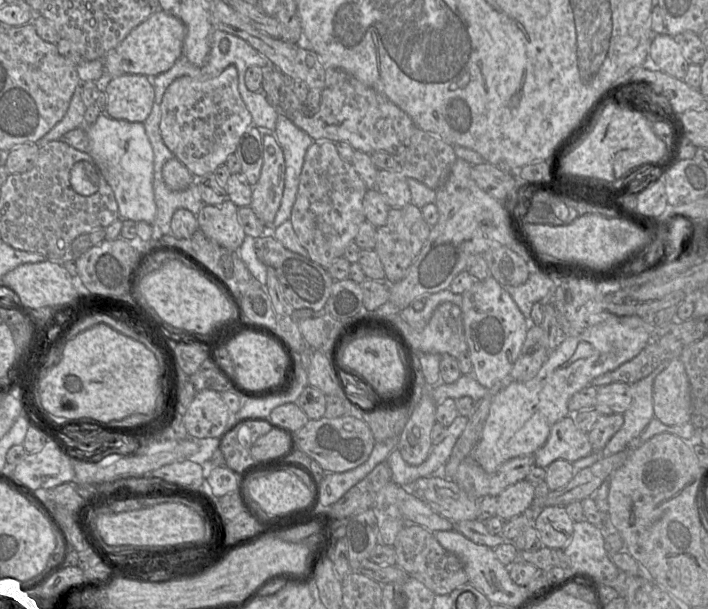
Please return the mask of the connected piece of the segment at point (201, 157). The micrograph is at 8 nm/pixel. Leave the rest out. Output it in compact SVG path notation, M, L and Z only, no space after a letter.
M230 65L212 79L199 80L182 76L173 81L165 91L161 102L161 137L167 148L195 178L214 173L220 165L225 164L227 157L235 153L242 135L253 125L252 116L239 93L238 81L237 68Z

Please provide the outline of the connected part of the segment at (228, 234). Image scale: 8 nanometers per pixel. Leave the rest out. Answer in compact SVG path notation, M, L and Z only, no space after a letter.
M230 199L217 205L204 205L196 215L199 229L219 245L230 250L238 250L246 236L238 219L238 208Z

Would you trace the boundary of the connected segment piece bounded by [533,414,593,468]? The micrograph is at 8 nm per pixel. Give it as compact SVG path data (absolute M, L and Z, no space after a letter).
M569 414L553 425L546 442L533 455L536 466L547 468L556 460L573 463L592 452L588 433L580 430Z

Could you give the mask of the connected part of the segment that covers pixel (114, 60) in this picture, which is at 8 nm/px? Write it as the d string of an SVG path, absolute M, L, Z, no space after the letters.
M159 10L130 31L114 49L102 59L105 83L125 74L157 76L169 70L182 57L186 35L185 24L177 17Z

